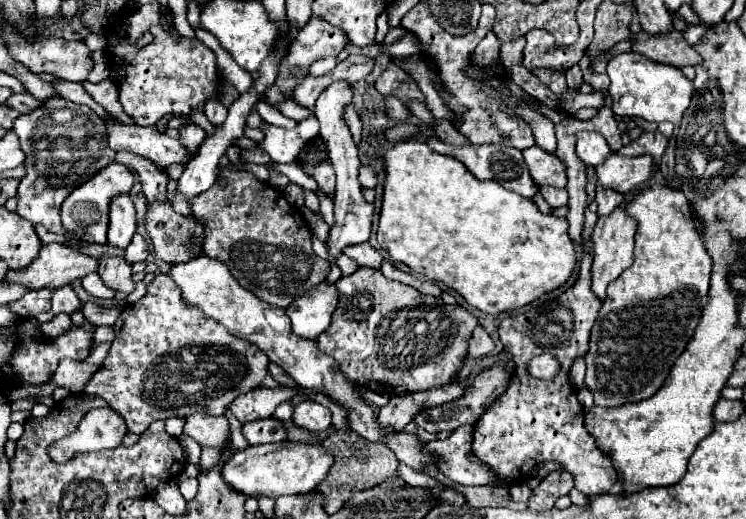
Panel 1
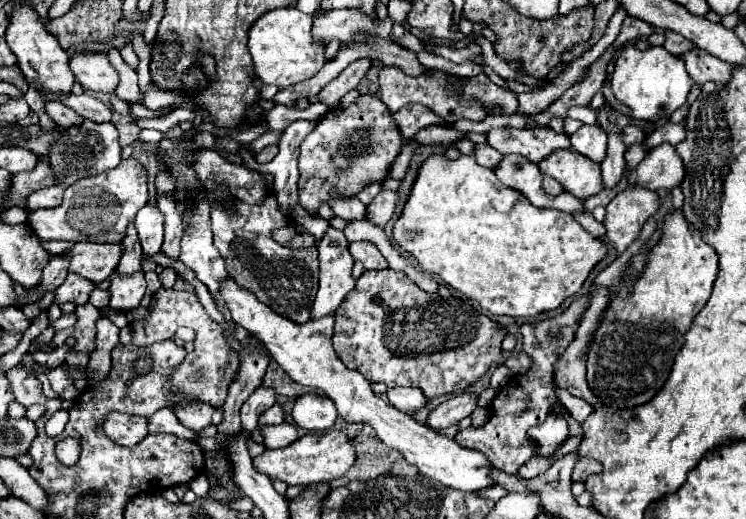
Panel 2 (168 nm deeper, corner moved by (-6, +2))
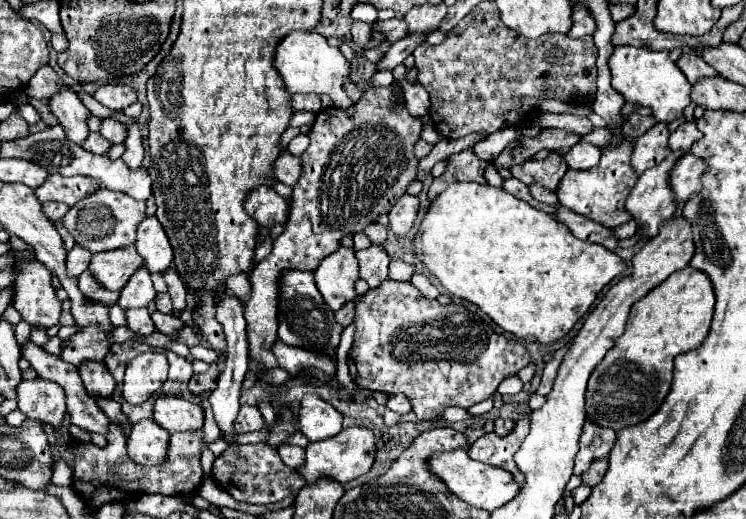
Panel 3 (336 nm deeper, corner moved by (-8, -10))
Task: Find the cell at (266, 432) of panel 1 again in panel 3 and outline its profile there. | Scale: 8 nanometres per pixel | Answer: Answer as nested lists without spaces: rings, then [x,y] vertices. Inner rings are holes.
[[[282,444],[282,446],[278,446],[278,454],[288,468],[298,468],[300,464],[304,464],[304,448],[300,448],[300,446]]]

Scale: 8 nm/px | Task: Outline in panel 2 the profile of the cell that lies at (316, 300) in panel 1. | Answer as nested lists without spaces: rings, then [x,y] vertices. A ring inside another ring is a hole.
[[[328,228],[324,238],[318,242],[320,260],[320,288],[312,306],[314,318],[334,312],[346,294],[354,288],[352,266],[354,258],[348,252],[348,240],[344,232]]]

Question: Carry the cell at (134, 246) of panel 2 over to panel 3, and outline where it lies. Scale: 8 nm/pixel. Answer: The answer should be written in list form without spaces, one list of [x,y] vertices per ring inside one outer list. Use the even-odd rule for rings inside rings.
[[[142,266],[138,268],[128,284],[120,290],[120,298],[118,298],[118,304],[126,310],[126,308],[140,308],[140,306],[148,306],[156,296],[156,290],[152,286],[152,280],[150,280],[150,272]]]

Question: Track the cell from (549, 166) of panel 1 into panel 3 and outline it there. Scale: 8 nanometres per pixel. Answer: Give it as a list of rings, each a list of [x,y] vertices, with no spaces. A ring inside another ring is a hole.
[[[624,140],[616,148],[604,148],[600,164],[590,170],[568,170],[564,180],[560,180],[560,188],[556,188],[556,196],[562,206],[578,212],[606,228],[616,228],[630,222],[630,214],[624,208],[628,192],[634,188],[636,172],[630,168],[630,154],[632,154],[632,140]]]

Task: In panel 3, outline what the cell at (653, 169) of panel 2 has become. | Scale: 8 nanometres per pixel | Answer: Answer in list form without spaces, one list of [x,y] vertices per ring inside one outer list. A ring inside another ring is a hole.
[[[690,152],[684,154],[670,170],[670,190],[674,194],[676,202],[686,202],[694,192],[702,188],[700,176],[704,172],[706,164],[698,156],[692,156]]]

